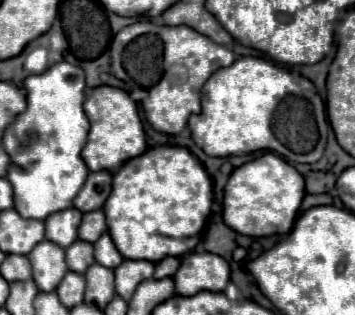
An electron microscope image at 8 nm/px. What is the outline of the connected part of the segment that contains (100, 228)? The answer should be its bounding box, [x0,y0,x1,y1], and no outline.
[78,210,106,242]

